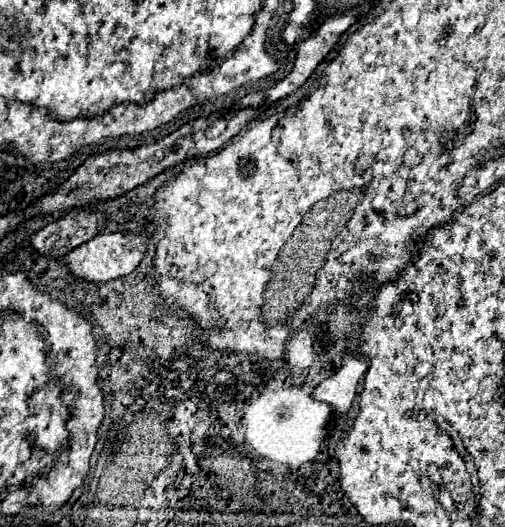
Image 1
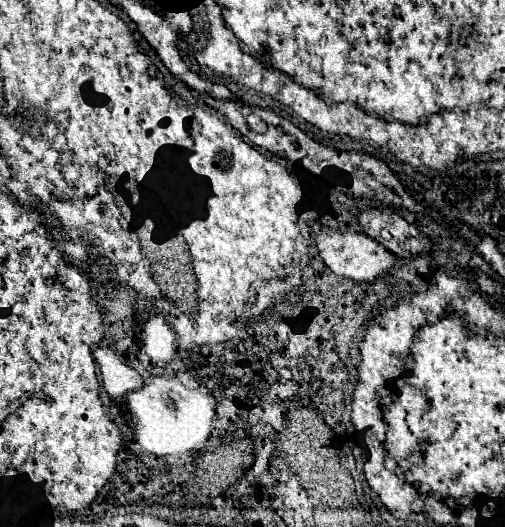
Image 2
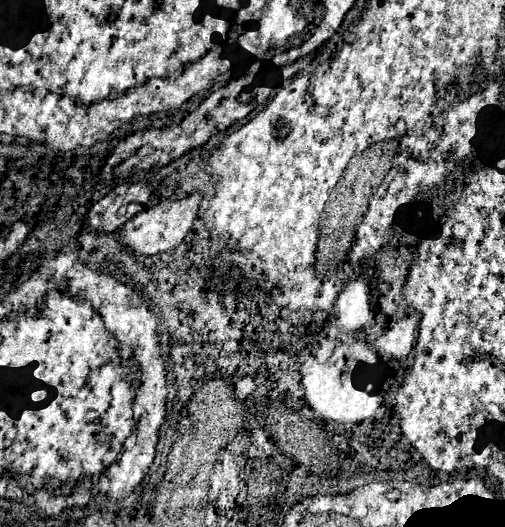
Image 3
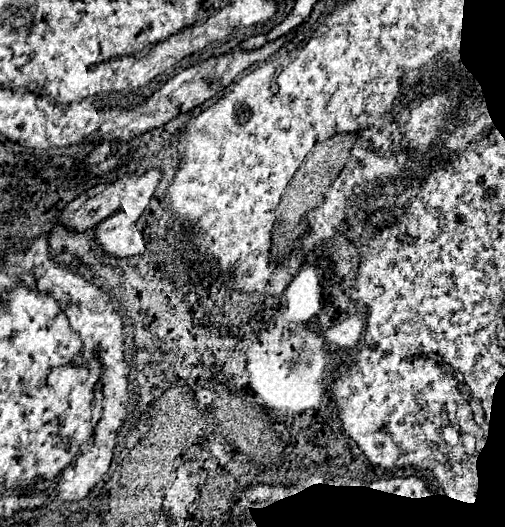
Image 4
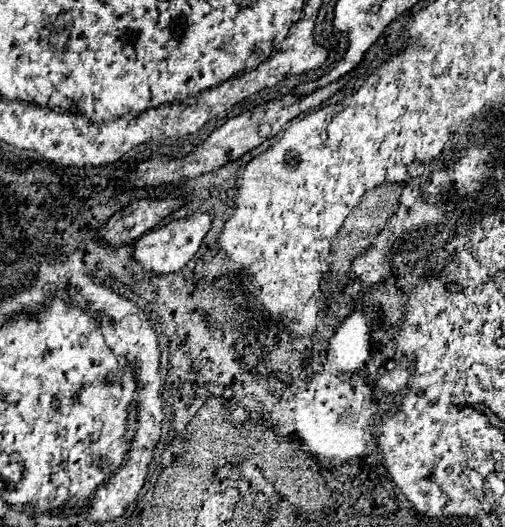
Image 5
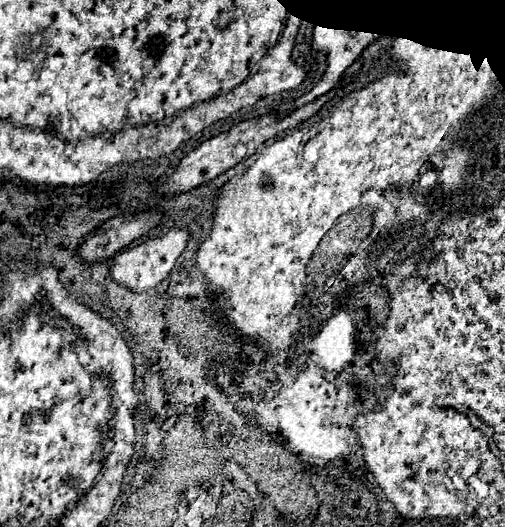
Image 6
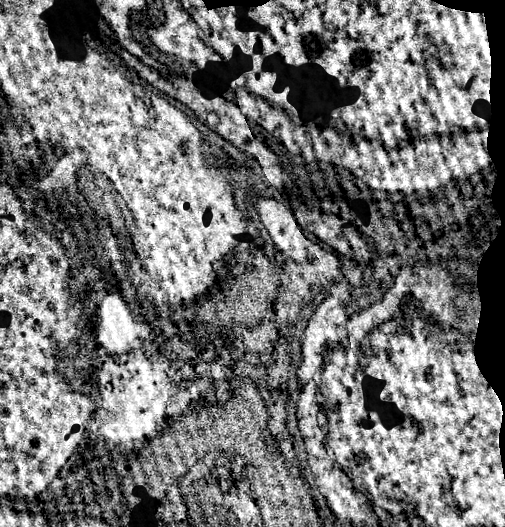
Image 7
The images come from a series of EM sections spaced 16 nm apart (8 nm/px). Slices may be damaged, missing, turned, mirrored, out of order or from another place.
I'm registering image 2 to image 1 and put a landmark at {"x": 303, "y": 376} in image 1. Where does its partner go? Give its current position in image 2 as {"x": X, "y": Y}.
{"x": 155, "y": 366}

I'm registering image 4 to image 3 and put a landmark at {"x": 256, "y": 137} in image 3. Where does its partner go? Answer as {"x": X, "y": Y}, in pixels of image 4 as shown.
{"x": 217, "y": 121}

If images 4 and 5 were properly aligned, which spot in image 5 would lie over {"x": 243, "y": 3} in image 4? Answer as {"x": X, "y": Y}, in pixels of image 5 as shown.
{"x": 293, "y": 50}

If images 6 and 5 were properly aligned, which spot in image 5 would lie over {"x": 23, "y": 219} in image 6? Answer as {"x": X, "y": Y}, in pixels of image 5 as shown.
{"x": 49, "y": 202}

